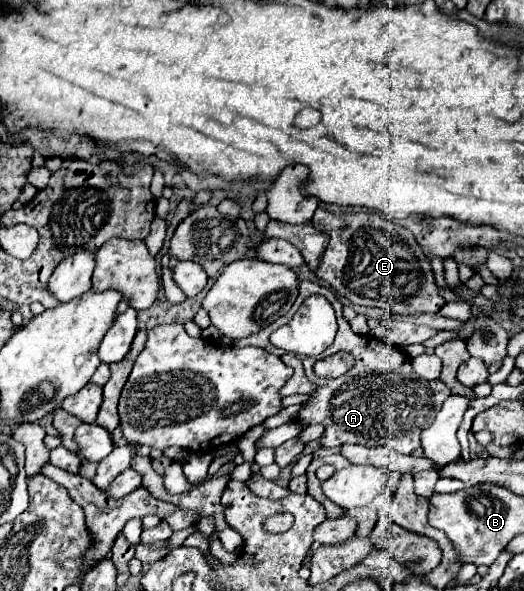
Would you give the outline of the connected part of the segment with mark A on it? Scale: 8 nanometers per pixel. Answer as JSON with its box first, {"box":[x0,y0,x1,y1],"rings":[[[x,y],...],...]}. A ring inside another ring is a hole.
{"box":[298,281,452,455],"rings":[[[302,281],[298,301],[302,303],[310,295],[324,295],[332,303],[338,317],[338,333],[334,343],[324,353],[320,353],[320,357],[300,357],[308,379],[318,385],[310,401],[302,407],[300,421],[308,425],[322,423],[326,427],[320,439],[322,447],[338,447],[346,443],[376,447],[376,439],[382,439],[398,453],[410,455],[414,449],[420,447],[422,429],[434,421],[436,413],[440,411],[446,397],[452,395],[452,391],[440,379],[420,379],[412,371],[408,355],[404,355],[400,349],[390,347],[388,343],[370,335],[356,335],[350,329],[350,323],[342,317],[342,303],[330,287],[322,287],[312,281]],[[338,351],[350,353],[354,357],[354,367],[338,379],[316,377],[312,371],[314,363]]]}

